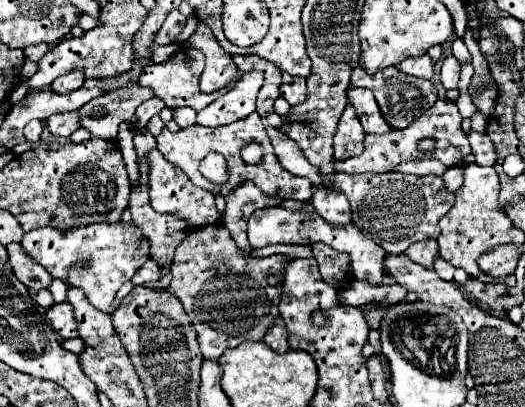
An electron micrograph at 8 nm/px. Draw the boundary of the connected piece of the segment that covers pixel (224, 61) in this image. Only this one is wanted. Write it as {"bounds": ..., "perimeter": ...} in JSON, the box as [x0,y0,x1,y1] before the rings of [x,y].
{"bounds":[188,24,238,93],"perimeter":[[[198,24],[196,32],[188,38],[188,48],[198,48],[204,52],[206,67],[204,68],[199,86],[203,93],[218,92],[230,88],[232,80],[238,76],[238,66],[230,60],[230,54],[212,38],[212,30]]]}

